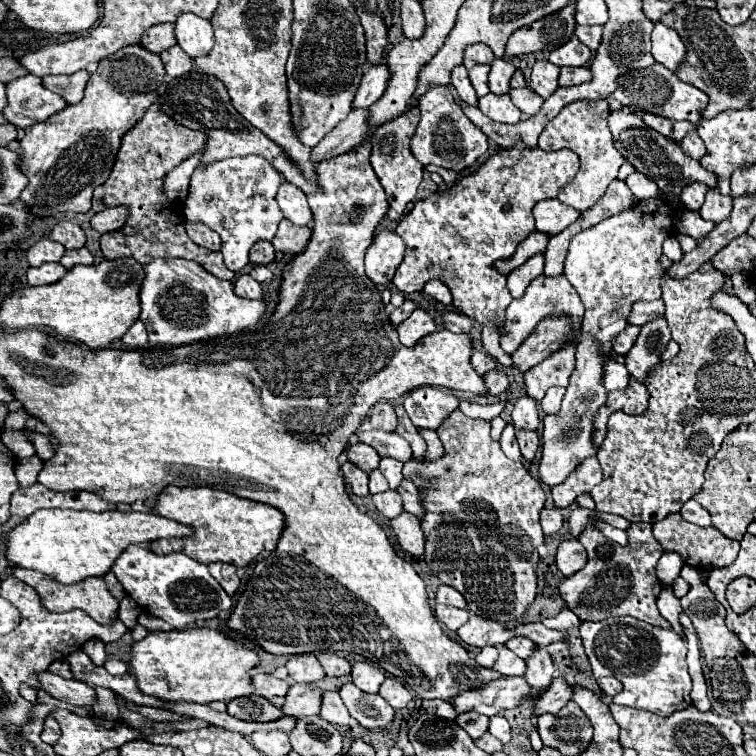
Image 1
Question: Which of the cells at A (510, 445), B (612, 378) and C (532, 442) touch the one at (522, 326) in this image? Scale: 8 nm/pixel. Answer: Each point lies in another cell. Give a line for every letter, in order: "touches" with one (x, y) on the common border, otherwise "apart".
A: apart
B: apart
C: apart

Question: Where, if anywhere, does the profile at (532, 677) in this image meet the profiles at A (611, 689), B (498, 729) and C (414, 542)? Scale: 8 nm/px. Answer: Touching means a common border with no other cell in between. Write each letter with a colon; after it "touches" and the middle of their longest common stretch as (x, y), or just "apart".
A: apart
B: apart
C: apart

